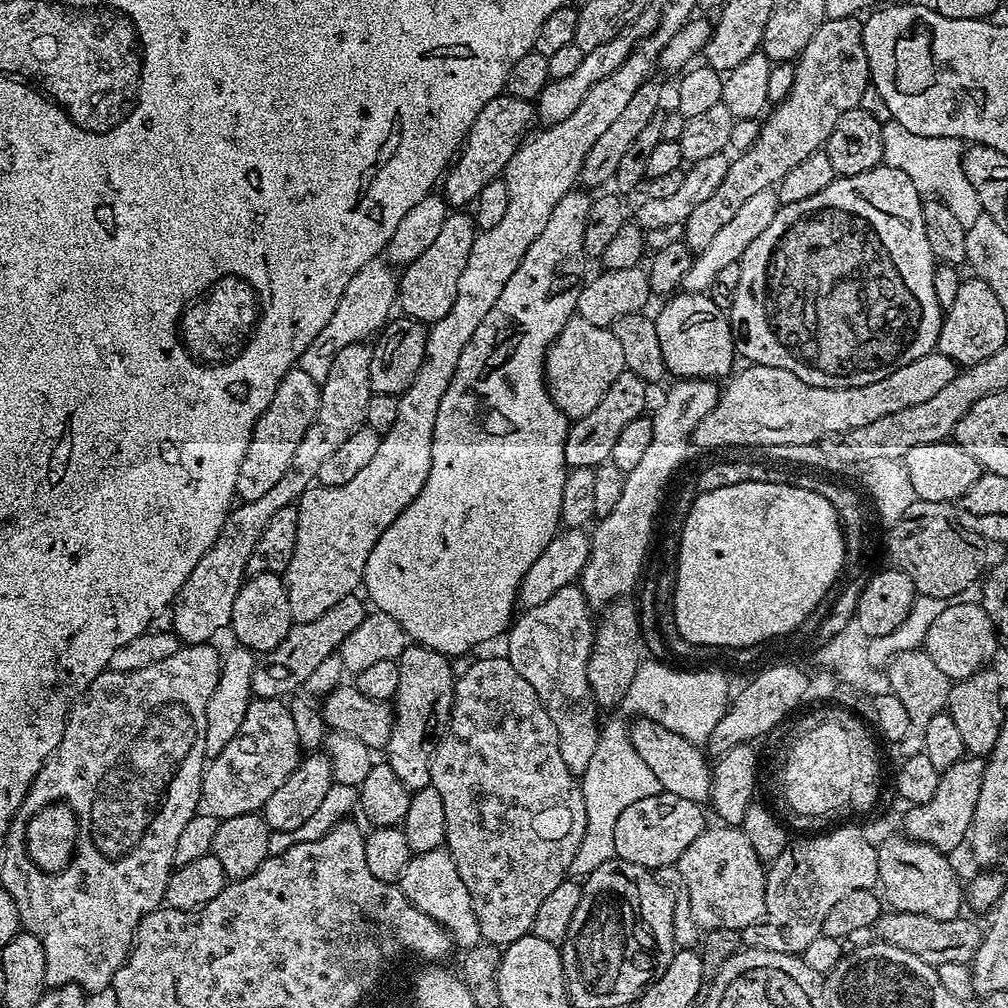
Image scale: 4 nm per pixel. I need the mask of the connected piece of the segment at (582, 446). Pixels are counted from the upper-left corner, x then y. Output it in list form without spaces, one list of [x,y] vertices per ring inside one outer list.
[[[625,371],[614,378],[614,383],[610,385],[610,390],[602,394],[602,402],[590,410],[581,420],[575,421],[568,429],[568,437],[564,439],[564,453],[569,469],[591,468],[593,470],[599,464],[607,464],[611,461],[612,451],[618,437],[622,434],[629,422],[634,422],[634,418],[645,415],[648,404],[649,385],[645,384],[638,374]]]

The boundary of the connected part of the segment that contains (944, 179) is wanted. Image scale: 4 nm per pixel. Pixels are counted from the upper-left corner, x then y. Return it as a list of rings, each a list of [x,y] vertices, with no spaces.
[[[895,122],[883,125],[883,129],[883,163],[887,167],[905,172],[910,182],[914,182],[916,189],[925,197],[941,200],[950,210],[950,214],[954,214],[954,218],[962,222],[964,229],[972,227],[982,213],[982,209],[978,190],[970,186],[964,173],[965,145],[959,140],[950,138],[926,138],[918,134],[910,134],[906,126]]]

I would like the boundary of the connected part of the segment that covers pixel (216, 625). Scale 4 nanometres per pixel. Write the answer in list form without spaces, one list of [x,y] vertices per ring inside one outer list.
[[[367,343],[342,346],[342,350],[334,354],[330,370],[320,385],[318,414],[310,430],[302,434],[302,442],[298,442],[294,458],[290,458],[286,474],[282,474],[282,478],[278,478],[277,484],[267,494],[262,494],[262,498],[246,500],[233,507],[214,546],[202,554],[198,566],[194,566],[190,578],[182,582],[182,590],[178,590],[176,599],[171,601],[170,628],[180,642],[185,645],[206,644],[215,641],[215,636],[231,625],[234,598],[238,598],[238,590],[246,579],[246,562],[250,562],[250,554],[254,554],[254,546],[258,546],[258,538],[262,538],[266,522],[270,522],[282,506],[296,504],[301,494],[317,483],[318,470],[322,470],[326,458],[330,458],[330,454],[334,454],[334,450],[338,450],[338,446],[342,446],[354,430],[365,427],[366,410],[374,394],[370,386],[371,357],[372,350]]]

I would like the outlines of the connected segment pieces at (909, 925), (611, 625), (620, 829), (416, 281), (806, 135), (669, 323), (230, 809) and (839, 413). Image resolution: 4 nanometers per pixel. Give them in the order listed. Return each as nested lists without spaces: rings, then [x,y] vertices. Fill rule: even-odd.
[[[888,910],[881,913],[877,920],[876,930],[882,934],[881,939],[890,945],[906,950],[906,954],[914,954],[914,958],[922,958],[922,962],[933,966],[940,964],[971,965],[972,959],[980,945],[982,930],[966,916],[954,919],[936,919],[929,915],[910,914]]]
[[[621,598],[599,613],[594,624],[592,653],[588,659],[588,681],[592,696],[596,700],[597,709],[612,708],[623,705],[626,694],[630,690],[630,682],[634,682],[634,674],[638,674],[645,659],[644,640],[640,637],[640,616],[631,604],[631,599]]]
[[[663,790],[626,807],[614,824],[615,855],[626,862],[638,862],[638,866],[649,870],[676,864],[686,846],[690,846],[690,842],[694,842],[694,838],[705,830],[704,812],[700,808],[703,807],[697,801],[678,798],[678,794]]]
[[[449,211],[434,243],[399,273],[398,308],[403,315],[422,325],[431,326],[450,314],[450,306],[454,306],[454,298],[458,298],[458,282],[462,278],[466,261],[470,259],[477,231],[476,221],[467,211]]]
[[[856,16],[826,18],[822,26],[818,26],[814,38],[806,42],[806,50],[796,57],[794,67],[792,85],[784,101],[776,109],[771,109],[772,117],[770,112],[756,141],[737,160],[729,163],[726,178],[722,178],[718,190],[714,190],[714,194],[710,194],[710,198],[701,202],[694,214],[684,220],[683,241],[694,254],[710,246],[710,241],[722,231],[722,226],[734,218],[736,211],[753,194],[779,184],[783,176],[790,174],[790,170],[802,162],[802,158],[810,158],[810,154],[821,151],[830,134],[834,134],[838,118],[842,118],[846,110],[859,108],[862,94],[870,87],[863,23]]]
[[[680,290],[661,304],[664,305],[660,313],[655,313],[654,319],[668,372],[676,378],[727,377],[733,371],[732,363],[738,360],[736,340],[732,336],[732,323],[728,321],[727,311],[714,306],[712,299],[703,292]]]
[[[253,699],[251,706],[246,710],[246,718],[242,718],[242,727],[239,728],[238,734],[230,738],[230,743],[226,745],[226,750],[222,750],[222,754],[211,757],[207,761],[204,781],[200,787],[202,804],[207,815],[222,821],[226,818],[234,818],[234,814],[260,812],[266,798],[270,798],[270,794],[274,794],[274,790],[278,790],[278,786],[282,786],[282,782],[290,778],[290,774],[301,759],[302,749],[298,730],[294,728],[291,707],[280,700]]]
[[[933,350],[922,358],[914,358],[914,362],[906,362],[906,366],[898,366],[894,374],[878,378],[878,382],[849,388],[823,388],[810,386],[802,382],[798,374],[778,370],[778,366],[748,364],[727,381],[728,385],[723,385],[714,410],[698,422],[692,444],[700,448],[736,448],[739,444],[815,444],[838,430],[858,430],[858,426],[886,418],[886,414],[927,402],[954,379],[957,371],[957,364],[946,358],[946,354]]]

